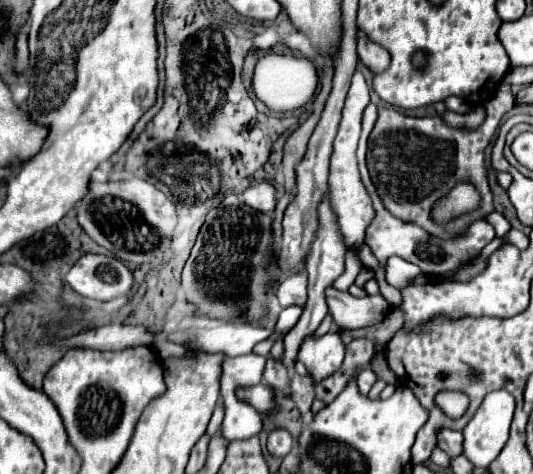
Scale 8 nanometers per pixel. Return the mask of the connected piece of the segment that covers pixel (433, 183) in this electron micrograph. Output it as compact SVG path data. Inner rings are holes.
M499 85L499 91L485 103L487 119L485 123L475 129L453 129L447 127L439 117L409 117L395 109L379 109L379 117L375 121L375 127L369 135L369 147L367 147L367 167L373 179L373 185L377 187L379 197L383 199L383 205L399 219L413 221L421 225L431 235L437 235L441 239L459 235L471 221L483 219L487 213L493 211L491 191L487 185L487 173L485 173L485 149L501 121L501 117L515 107L515 99L511 93L511 85ZM469 181L481 195L479 209L455 217L449 223L435 223L431 211L433 205L447 195L457 183Z

